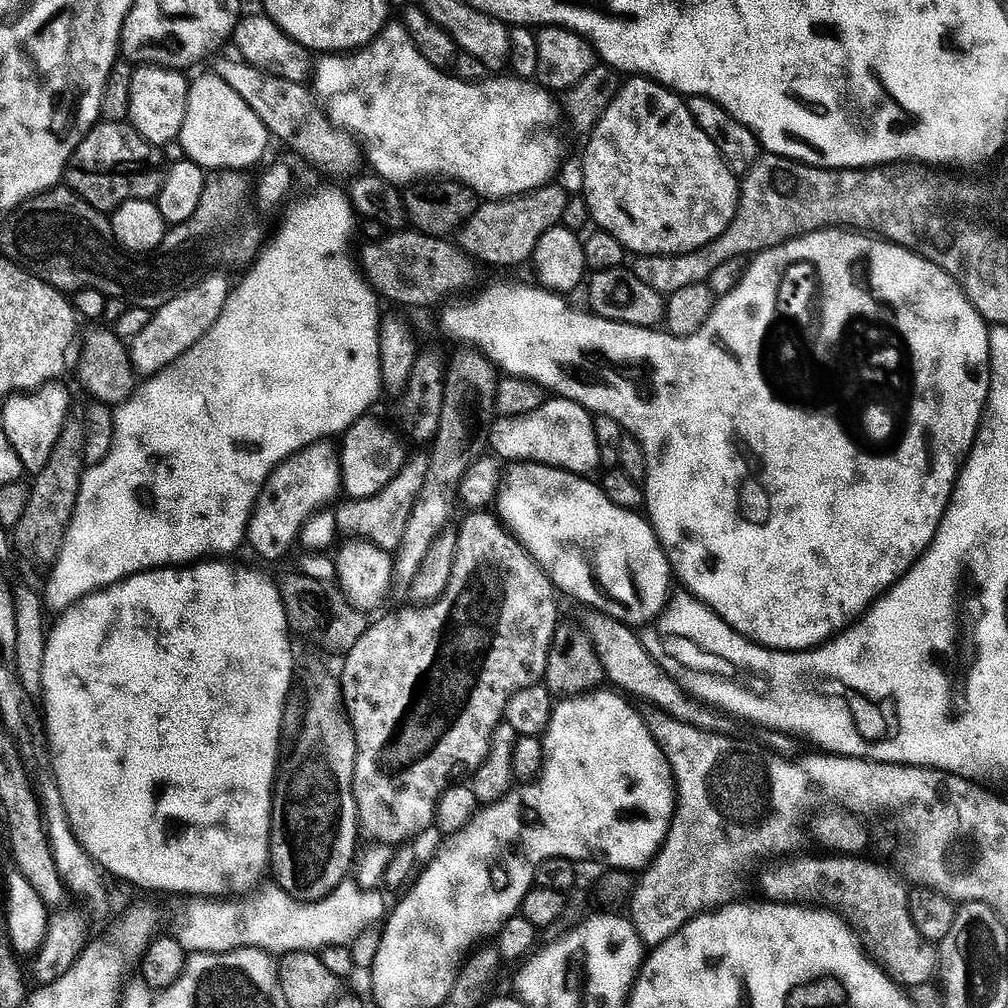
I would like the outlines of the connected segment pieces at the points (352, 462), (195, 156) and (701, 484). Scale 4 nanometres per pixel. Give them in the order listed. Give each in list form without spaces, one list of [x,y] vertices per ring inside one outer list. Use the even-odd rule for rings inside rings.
[[[371,415],[356,420],[343,435],[343,440],[344,446],[342,444],[340,448],[341,487],[343,493],[348,494],[346,496],[353,501],[374,497],[401,472],[408,461],[408,451],[406,452],[395,432],[388,425],[374,419],[374,416]]]
[[[209,74],[200,76],[191,81],[188,90],[188,109],[186,110],[186,122],[180,131],[178,141],[184,147],[187,159],[205,170],[219,170],[221,173],[243,173],[244,168],[252,168],[268,152],[268,140],[270,133],[267,125],[258,118],[254,110],[236,93],[221,76]]]
[[[839,226],[826,228],[819,232],[809,232],[806,236],[798,236],[787,243],[779,244],[776,248],[768,248],[766,251],[751,257],[748,273],[736,284],[733,292],[722,295],[716,301],[716,307],[709,314],[707,320],[701,328],[692,336],[673,336],[667,331],[660,332],[656,328],[639,328],[629,324],[619,324],[613,320],[604,320],[591,311],[575,312],[567,304],[563,295],[543,287],[527,288],[520,284],[515,288],[512,284],[492,284],[485,287],[488,296],[494,296],[498,300],[491,303],[492,311],[488,312],[488,328],[472,328],[476,336],[484,336],[484,355],[492,361],[497,369],[503,370],[510,376],[521,376],[523,380],[535,380],[541,388],[551,390],[556,388],[555,395],[565,400],[572,400],[576,404],[581,404],[589,412],[596,416],[609,416],[620,423],[625,433],[634,435],[640,439],[640,445],[644,447],[644,453],[648,459],[648,476],[642,481],[644,488],[644,500],[648,503],[647,519],[650,521],[656,539],[660,541],[671,567],[674,569],[678,580],[684,583],[683,587],[692,595],[696,596],[703,604],[707,604],[713,612],[717,612],[723,620],[741,636],[751,640],[753,644],[760,644],[764,648],[770,648],[774,652],[806,652],[813,648],[827,644],[837,634],[844,631],[853,622],[860,619],[881,596],[887,593],[889,588],[893,588],[905,574],[915,566],[916,561],[927,552],[934,542],[936,531],[940,528],[940,523],[944,517],[944,511],[952,498],[952,490],[956,486],[956,478],[960,475],[961,467],[968,458],[969,452],[976,444],[976,436],[980,432],[980,423],[984,420],[984,409],[988,407],[988,391],[992,381],[992,347],[988,341],[989,325],[980,314],[979,307],[968,300],[963,289],[944,272],[939,265],[925,259],[923,255],[917,254],[902,245],[893,244],[883,238],[877,238],[872,234],[861,234],[856,230],[845,230]],[[584,352],[596,352],[596,360],[604,356],[604,372],[600,372],[600,380],[584,380],[584,376],[576,376],[572,372],[572,364],[576,360],[584,360]],[[620,354],[620,360],[624,360],[624,380],[616,384],[616,372],[612,372],[612,360]],[[608,396],[624,396],[624,400],[608,400]]]

